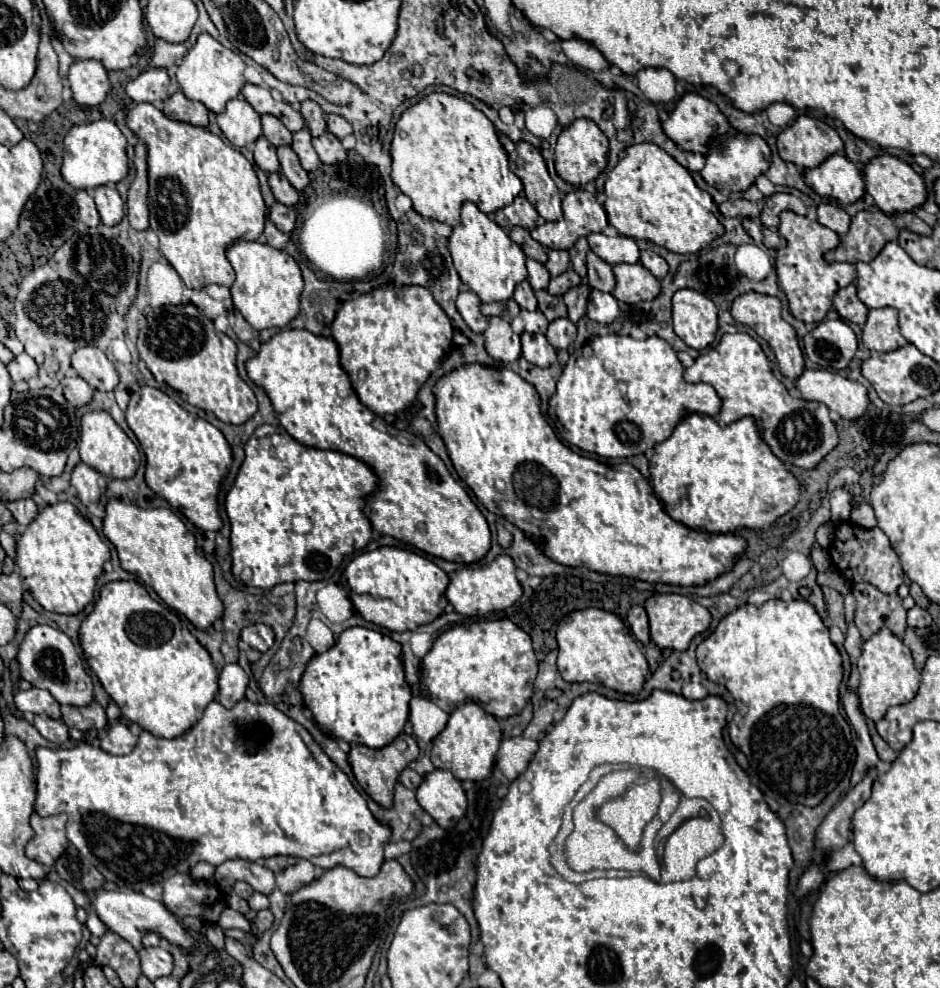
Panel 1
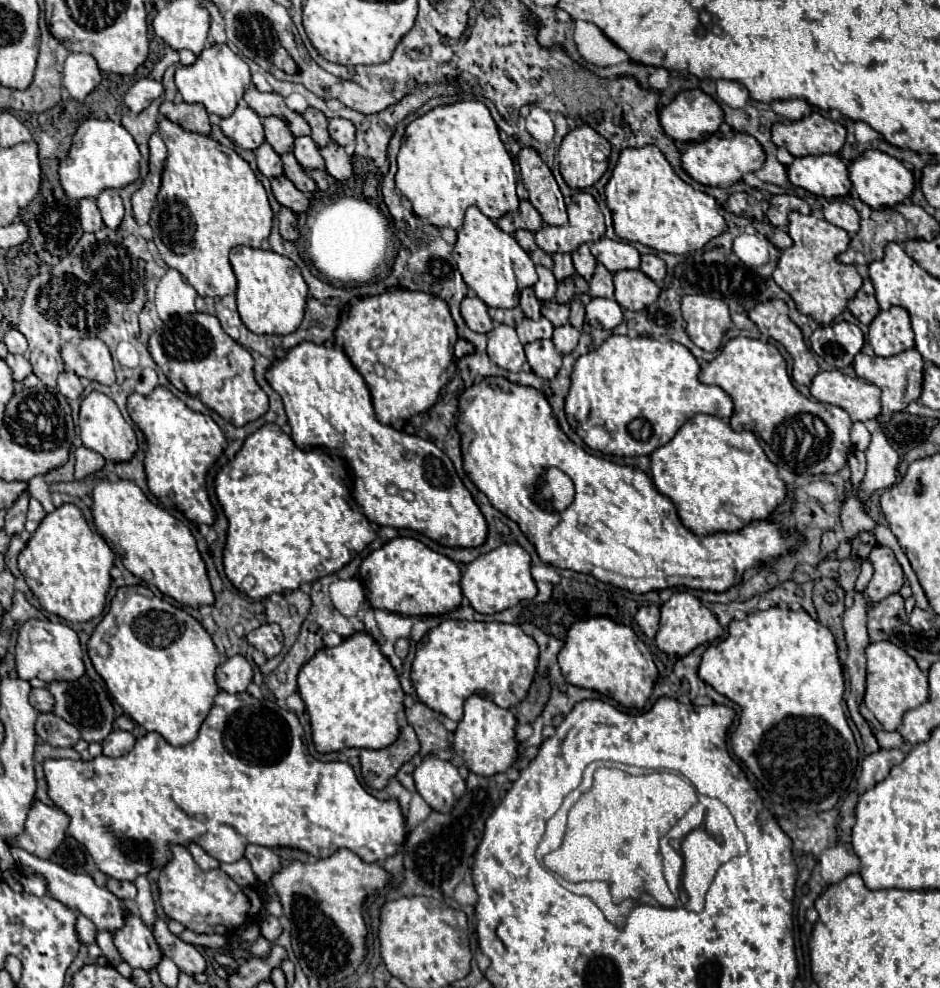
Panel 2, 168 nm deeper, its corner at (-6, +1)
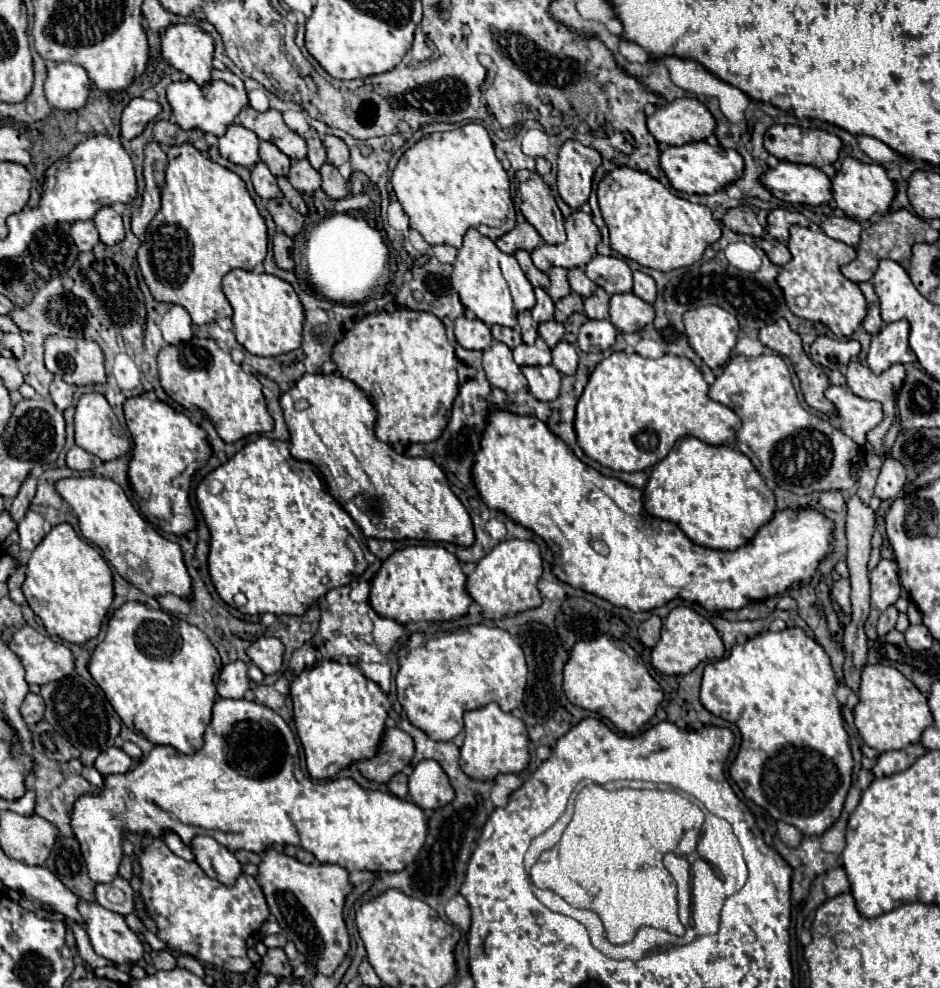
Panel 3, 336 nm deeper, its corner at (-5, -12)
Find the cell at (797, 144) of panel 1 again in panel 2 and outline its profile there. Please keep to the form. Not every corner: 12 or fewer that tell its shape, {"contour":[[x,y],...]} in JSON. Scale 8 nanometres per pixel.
{"contour":[[820,113],[772,125],[794,157],[838,153],[846,129]]}

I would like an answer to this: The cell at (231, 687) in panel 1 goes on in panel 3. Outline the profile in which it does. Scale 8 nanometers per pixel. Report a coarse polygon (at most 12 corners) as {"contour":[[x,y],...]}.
{"contour":[[241,660],[223,666],[217,682],[221,698],[243,698],[249,690]]}

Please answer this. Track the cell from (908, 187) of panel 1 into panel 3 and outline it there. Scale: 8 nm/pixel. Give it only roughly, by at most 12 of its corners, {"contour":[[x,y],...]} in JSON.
{"contour":[[845,158],[831,182],[857,222],[887,214],[895,182],[881,164]]}

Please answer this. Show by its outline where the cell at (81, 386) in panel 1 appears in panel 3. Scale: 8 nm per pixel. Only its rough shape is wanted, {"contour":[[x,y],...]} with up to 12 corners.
{"contour":[[55,378],[49,390],[59,410],[73,406],[73,386]]}

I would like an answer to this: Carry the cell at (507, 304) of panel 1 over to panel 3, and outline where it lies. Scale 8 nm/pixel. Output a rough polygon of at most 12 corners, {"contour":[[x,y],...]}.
{"contour":[[491,326],[493,338],[515,348],[521,334],[515,328]]}

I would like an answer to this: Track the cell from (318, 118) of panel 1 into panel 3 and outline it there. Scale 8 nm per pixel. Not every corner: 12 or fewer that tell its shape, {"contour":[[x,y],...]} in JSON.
{"contour":[[315,128],[303,134],[313,168],[327,162],[325,146]]}

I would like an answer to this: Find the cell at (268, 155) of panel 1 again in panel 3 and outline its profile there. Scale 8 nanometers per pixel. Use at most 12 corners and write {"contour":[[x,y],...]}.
{"contour":[[265,162],[251,168],[251,182],[263,200],[279,196]]}

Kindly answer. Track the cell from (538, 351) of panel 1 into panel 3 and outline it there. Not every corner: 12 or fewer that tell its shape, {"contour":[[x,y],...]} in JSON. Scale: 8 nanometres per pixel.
{"contour":[[521,366],[537,400],[555,400],[561,372],[547,366]]}

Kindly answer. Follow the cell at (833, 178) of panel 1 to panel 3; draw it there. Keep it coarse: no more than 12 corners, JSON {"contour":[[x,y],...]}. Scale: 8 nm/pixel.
{"contour":[[779,162],[761,180],[783,202],[833,200],[831,178],[815,166]]}

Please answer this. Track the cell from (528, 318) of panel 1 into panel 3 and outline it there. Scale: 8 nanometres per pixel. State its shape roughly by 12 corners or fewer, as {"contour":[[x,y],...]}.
{"contour":[[541,338],[513,348],[519,366],[545,366],[551,350]]}

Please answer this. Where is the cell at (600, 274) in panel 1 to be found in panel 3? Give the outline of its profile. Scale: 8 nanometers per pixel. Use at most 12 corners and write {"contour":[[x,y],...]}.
{"contour":[[603,288],[585,298],[585,314],[609,318],[611,296]]}

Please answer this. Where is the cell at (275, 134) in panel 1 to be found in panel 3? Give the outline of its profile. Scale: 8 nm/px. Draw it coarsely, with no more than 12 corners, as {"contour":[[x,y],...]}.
{"contour":[[261,142],[259,156],[273,176],[287,176],[291,160],[275,144]]}

